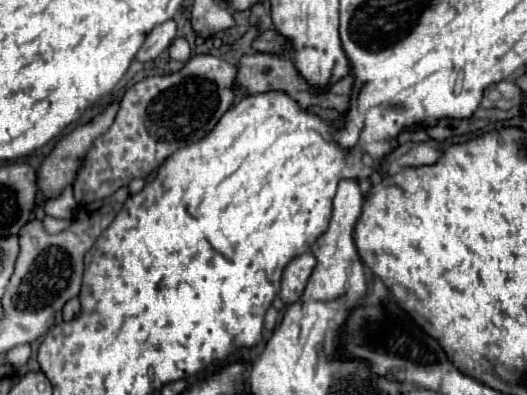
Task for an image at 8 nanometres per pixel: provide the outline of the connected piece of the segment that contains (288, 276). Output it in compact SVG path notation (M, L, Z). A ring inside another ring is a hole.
M312 253L298 255L286 265L286 269L282 273L282 289L280 289L280 299L286 305L292 305L302 297L302 291L306 287L306 281L308 281L314 265L316 265L316 259Z

